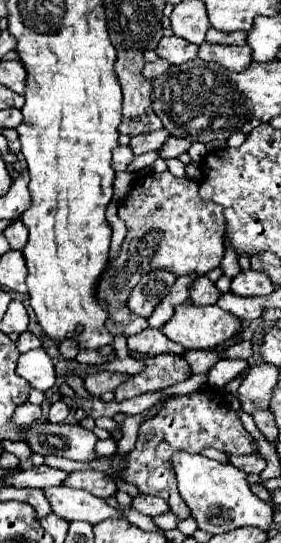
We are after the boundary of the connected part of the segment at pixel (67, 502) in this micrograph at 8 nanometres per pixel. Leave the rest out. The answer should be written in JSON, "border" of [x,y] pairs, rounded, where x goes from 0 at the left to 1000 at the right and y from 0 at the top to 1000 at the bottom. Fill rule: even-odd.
{"border":[[[178,895],[149,902],[192,947],[228,958],[299,958],[349,965],[384,954],[427,954],[420,943],[377,928],[370,917],[342,917],[306,902],[263,902],[242,895]]]}

